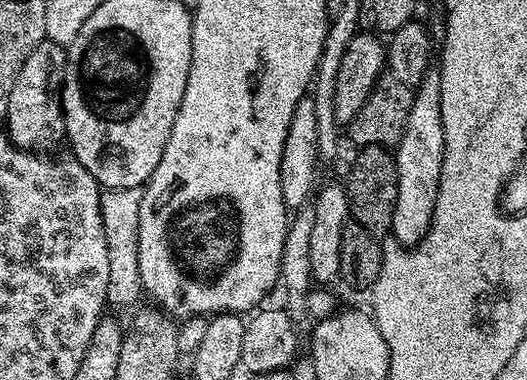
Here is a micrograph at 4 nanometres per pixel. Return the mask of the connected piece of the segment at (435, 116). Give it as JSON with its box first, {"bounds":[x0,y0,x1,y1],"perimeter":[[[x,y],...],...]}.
{"bounds":[392,69,443,245],"perimeter":[[[430,69],[416,87],[411,101],[411,113],[407,113],[407,125],[403,137],[397,142],[397,200],[393,214],[392,238],[406,245],[416,245],[425,238],[439,189],[439,177],[443,169],[443,105],[441,104],[441,72]]]}

